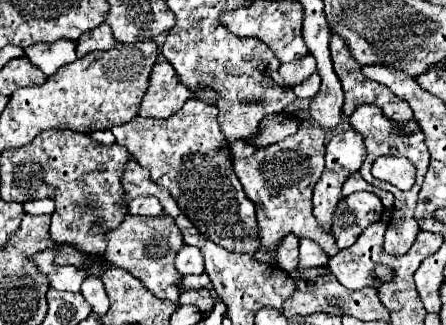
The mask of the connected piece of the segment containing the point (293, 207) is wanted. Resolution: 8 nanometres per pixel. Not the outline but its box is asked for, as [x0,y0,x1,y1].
[233,120,339,264]

